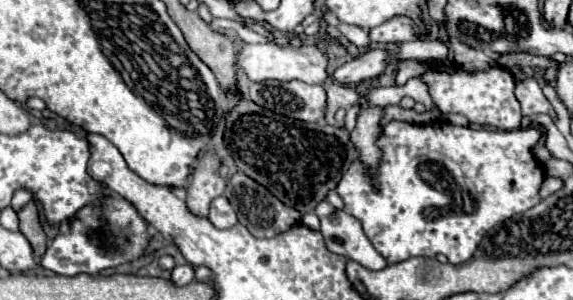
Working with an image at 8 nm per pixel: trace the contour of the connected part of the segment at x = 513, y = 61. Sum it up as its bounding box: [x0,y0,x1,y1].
[495,53,555,69]

